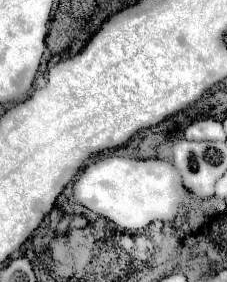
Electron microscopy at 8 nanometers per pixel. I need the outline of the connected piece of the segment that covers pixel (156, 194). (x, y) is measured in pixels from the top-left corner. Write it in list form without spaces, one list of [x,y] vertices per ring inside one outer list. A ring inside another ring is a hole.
[[[104,157],[82,169],[80,179],[72,187],[74,203],[90,209],[92,213],[116,223],[128,233],[146,229],[152,221],[172,221],[184,201],[184,187],[180,173],[168,161],[158,159],[130,159],[130,157]]]

